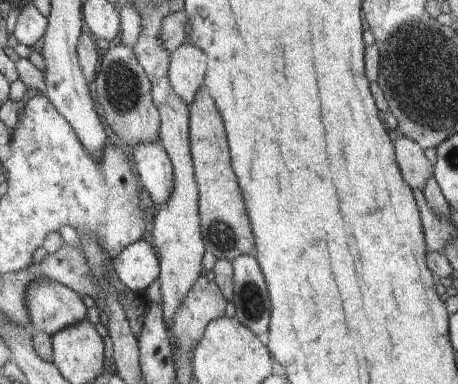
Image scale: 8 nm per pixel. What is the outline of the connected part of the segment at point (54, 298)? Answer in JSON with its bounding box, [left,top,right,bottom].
[26,277,88,336]

